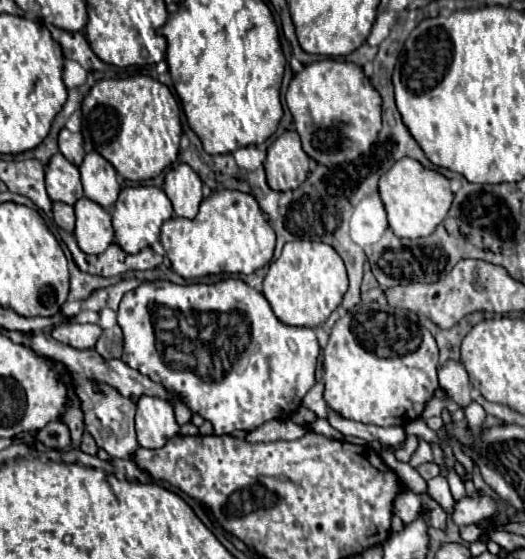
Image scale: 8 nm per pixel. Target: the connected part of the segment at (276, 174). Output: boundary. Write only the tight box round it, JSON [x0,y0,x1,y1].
[267,130,309,190]

